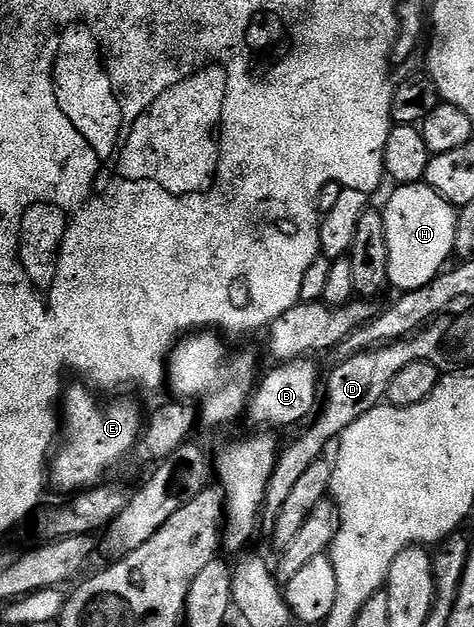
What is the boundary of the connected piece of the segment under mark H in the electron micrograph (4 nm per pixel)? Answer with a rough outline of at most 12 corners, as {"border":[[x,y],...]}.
{"border":[[421,182],[382,208],[389,285],[417,292],[453,259],[457,209]]}

